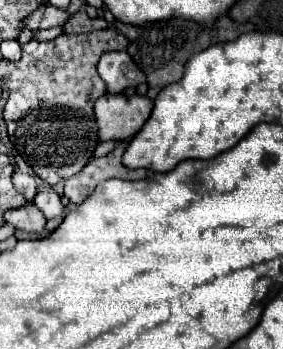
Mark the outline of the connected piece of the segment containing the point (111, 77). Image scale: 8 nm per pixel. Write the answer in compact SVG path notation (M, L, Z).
M107 52L107 54L103 54L97 70L99 70L99 76L103 78L103 82L107 84L109 94L123 94L129 86L145 83L145 74L133 64L133 60L129 58L127 52Z

